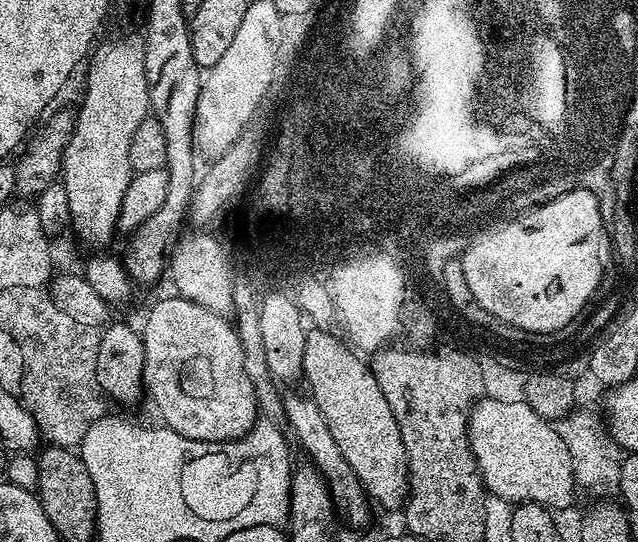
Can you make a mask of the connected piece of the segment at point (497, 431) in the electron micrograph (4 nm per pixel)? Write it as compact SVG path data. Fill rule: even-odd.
M484 396L476 401L467 419L467 441L471 444L475 462L483 477L483 488L490 496L499 497L504 503L536 501L552 511L567 509L574 503L577 494L574 463L565 441L561 439L556 426L537 415L525 400L503 403Z

